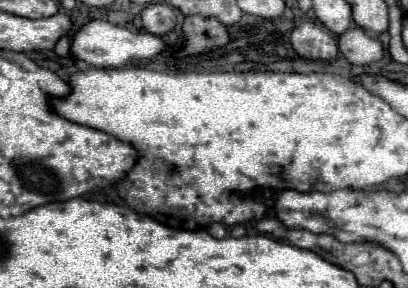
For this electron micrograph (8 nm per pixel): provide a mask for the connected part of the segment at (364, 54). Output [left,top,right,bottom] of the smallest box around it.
[339,28,385,66]

